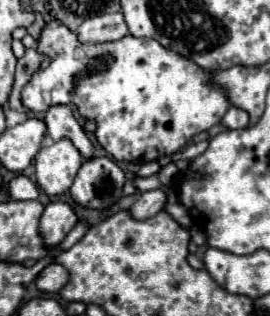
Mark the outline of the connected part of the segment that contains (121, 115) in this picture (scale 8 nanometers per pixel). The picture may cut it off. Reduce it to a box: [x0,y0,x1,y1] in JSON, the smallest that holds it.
[24,19,230,163]

